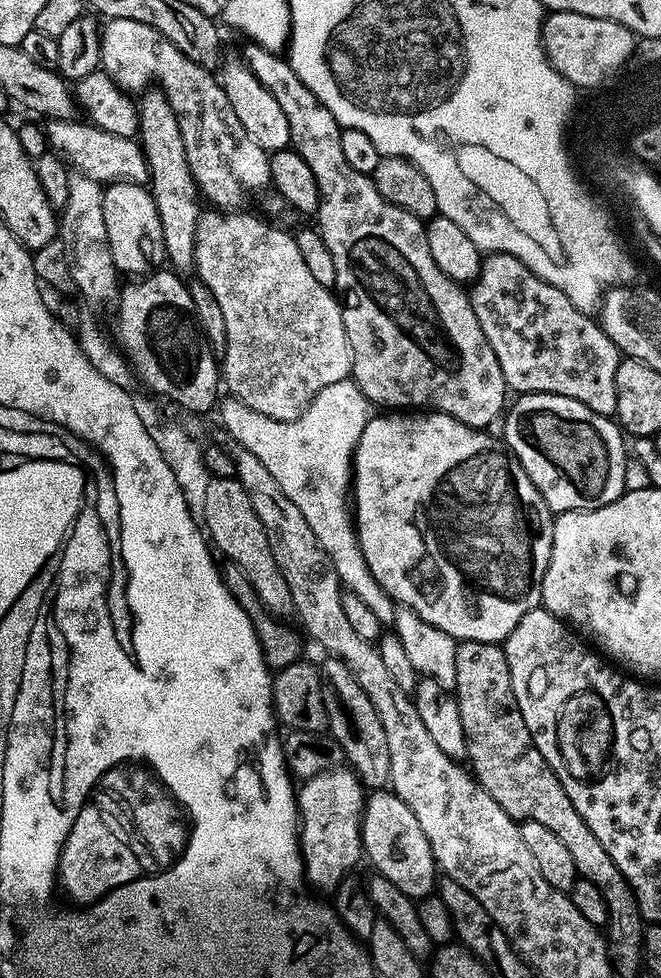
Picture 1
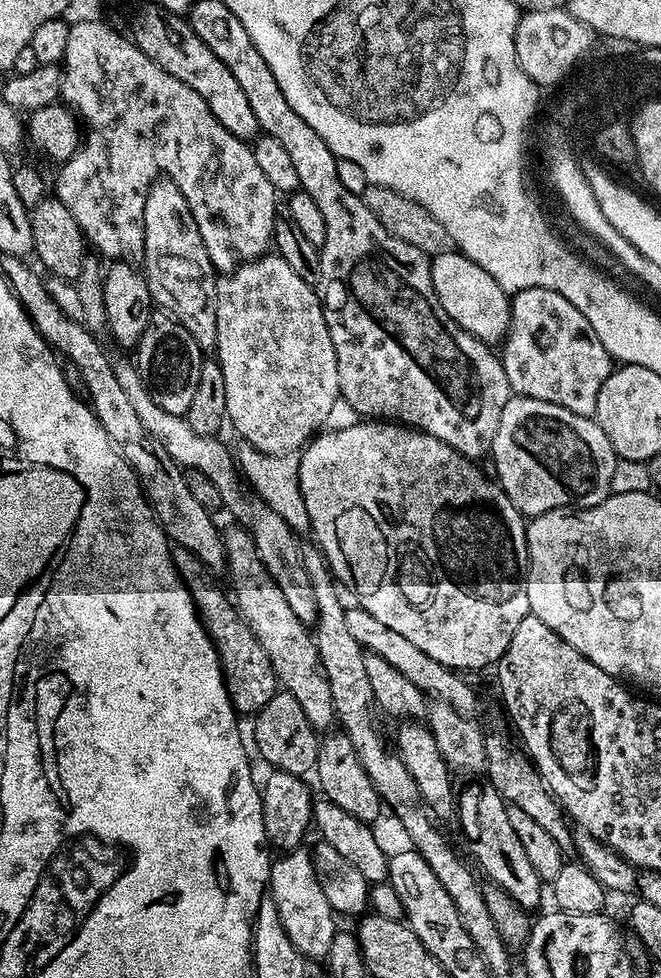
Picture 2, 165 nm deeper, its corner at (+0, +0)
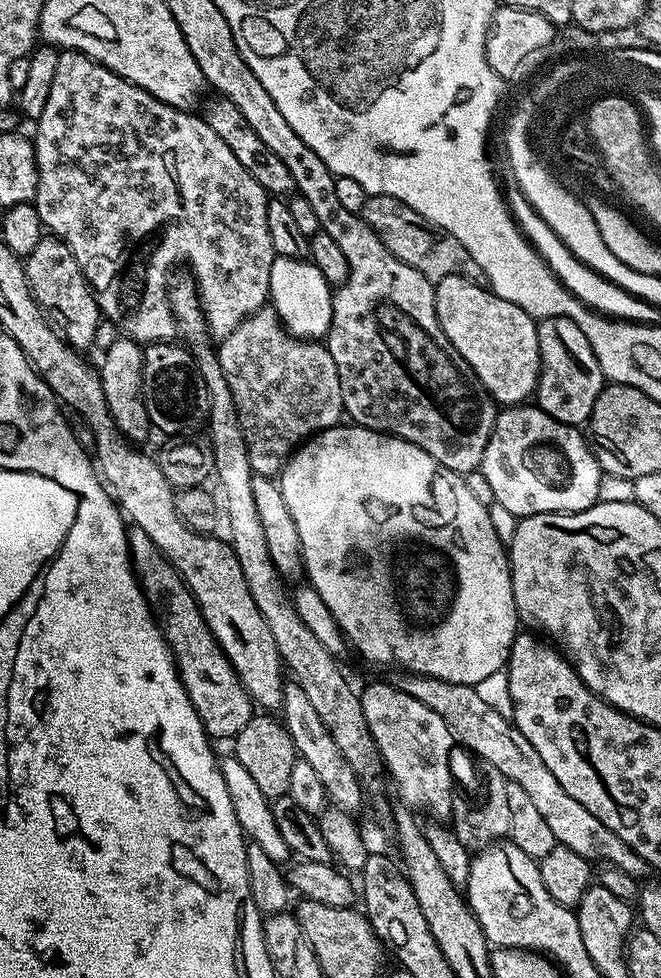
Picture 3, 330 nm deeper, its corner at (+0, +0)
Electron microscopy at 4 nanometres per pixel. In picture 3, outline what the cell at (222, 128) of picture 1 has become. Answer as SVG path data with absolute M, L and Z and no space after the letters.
M64 50L58 58L58 70L54 74L54 82L50 86L50 99L46 101L46 110L42 110L39 120L35 121L36 136L36 169L38 170L38 190L34 201L38 210L38 218L42 218L45 229L56 239L61 240L78 258L78 266L82 266L82 274L88 280L88 285L96 293L96 301L100 307L103 319L108 320L116 328L121 328L127 339L139 342L141 345L168 342L177 335L176 320L172 316L172 307L168 301L168 271L179 260L188 260L191 275L200 290L200 304L204 307L204 316L208 320L211 335L223 338L230 335L247 316L253 316L257 310L265 307L269 299L270 266L277 258L274 246L270 242L270 226L266 222L266 210L270 199L258 182L254 182L242 162L234 158L230 146L210 130L203 115L197 116L191 111L175 108L158 98L154 98L146 90L134 86L126 78L114 74L106 66L96 60L84 56L80 52Z

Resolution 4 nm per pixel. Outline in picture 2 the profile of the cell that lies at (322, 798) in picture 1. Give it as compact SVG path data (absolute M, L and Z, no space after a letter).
M293 850L279 858L272 861L266 888L276 907L280 925L284 928L288 941L305 961L323 961L330 950L330 942L334 942L334 934L338 931L337 913L333 912L330 902L326 902L326 894L322 894L322 888L318 886L312 869L312 857L307 851Z

